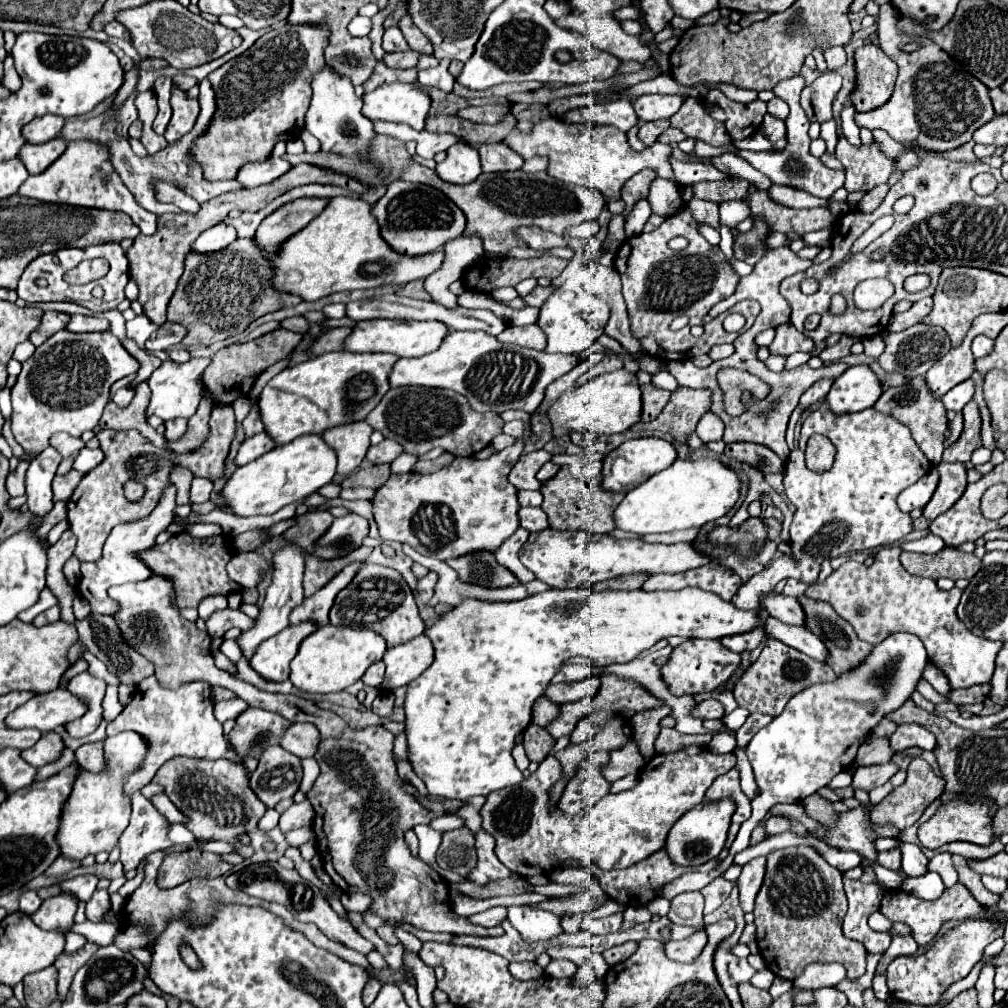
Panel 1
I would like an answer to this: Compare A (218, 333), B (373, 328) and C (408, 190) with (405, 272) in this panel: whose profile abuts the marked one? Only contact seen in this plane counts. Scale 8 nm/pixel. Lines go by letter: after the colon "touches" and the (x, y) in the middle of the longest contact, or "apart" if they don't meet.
A: touches (271, 273)
B: apart
C: touches (390, 247)

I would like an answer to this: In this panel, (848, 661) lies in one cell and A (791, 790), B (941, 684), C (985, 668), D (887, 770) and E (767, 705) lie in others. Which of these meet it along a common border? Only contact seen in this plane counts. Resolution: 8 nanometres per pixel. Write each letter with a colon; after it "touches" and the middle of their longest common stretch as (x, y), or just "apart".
A: touches (859, 664)
B: apart
C: touches (841, 617)
D: apart
E: touches (832, 669)

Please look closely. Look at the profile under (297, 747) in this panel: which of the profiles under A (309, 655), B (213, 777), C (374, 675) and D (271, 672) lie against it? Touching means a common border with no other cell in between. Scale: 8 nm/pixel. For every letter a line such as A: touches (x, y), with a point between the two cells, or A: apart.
A: apart
B: apart
C: apart
D: apart

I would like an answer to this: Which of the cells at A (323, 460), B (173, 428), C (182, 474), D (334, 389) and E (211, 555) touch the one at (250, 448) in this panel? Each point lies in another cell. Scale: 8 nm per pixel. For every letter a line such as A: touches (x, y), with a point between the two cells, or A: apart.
A: touches (257, 457)
B: apart
C: apart
D: touches (270, 436)
E: apart

